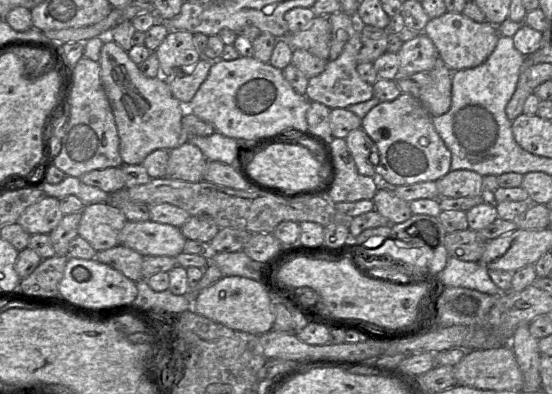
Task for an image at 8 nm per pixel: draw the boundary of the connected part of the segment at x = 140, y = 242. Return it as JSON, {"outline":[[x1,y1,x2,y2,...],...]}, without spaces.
{"outline":[[151,220,127,221,119,233,119,245,130,248,142,256,168,256,183,253,186,238,180,228]]}

